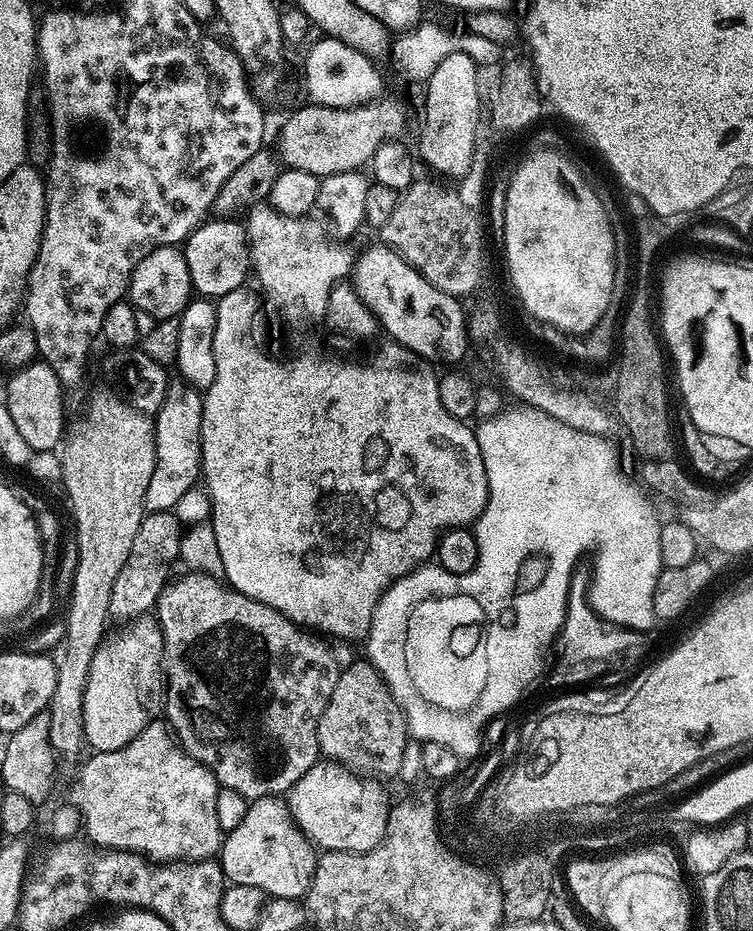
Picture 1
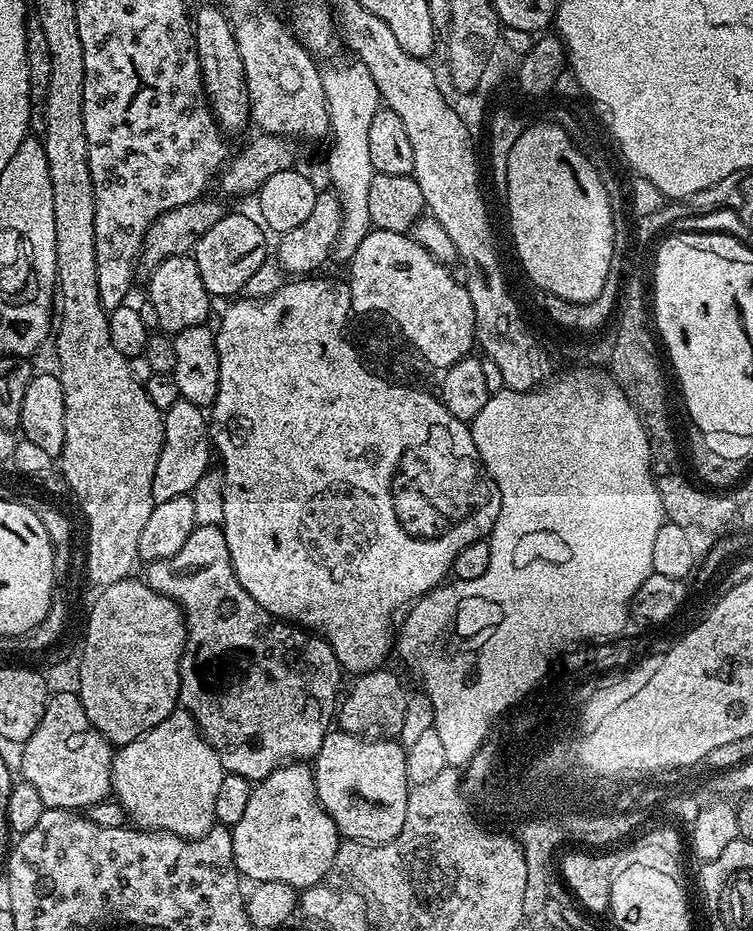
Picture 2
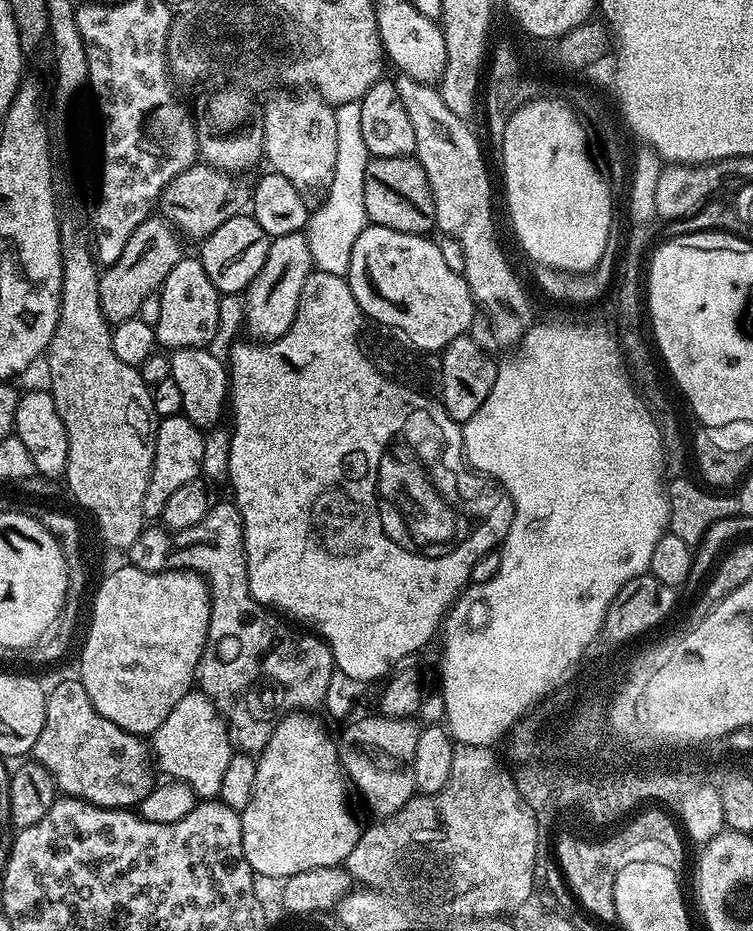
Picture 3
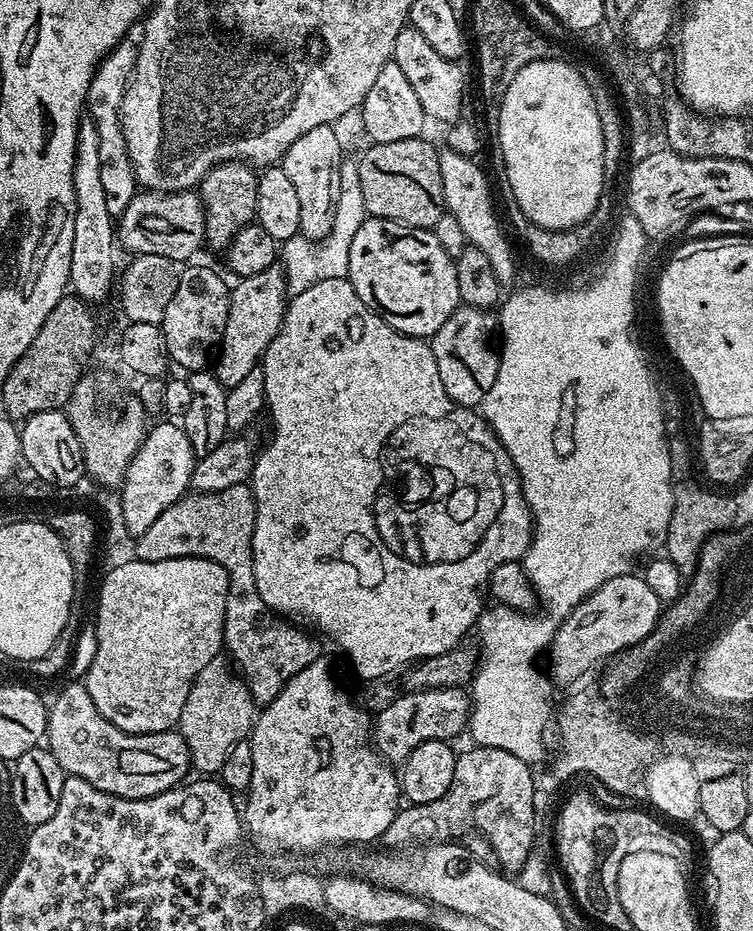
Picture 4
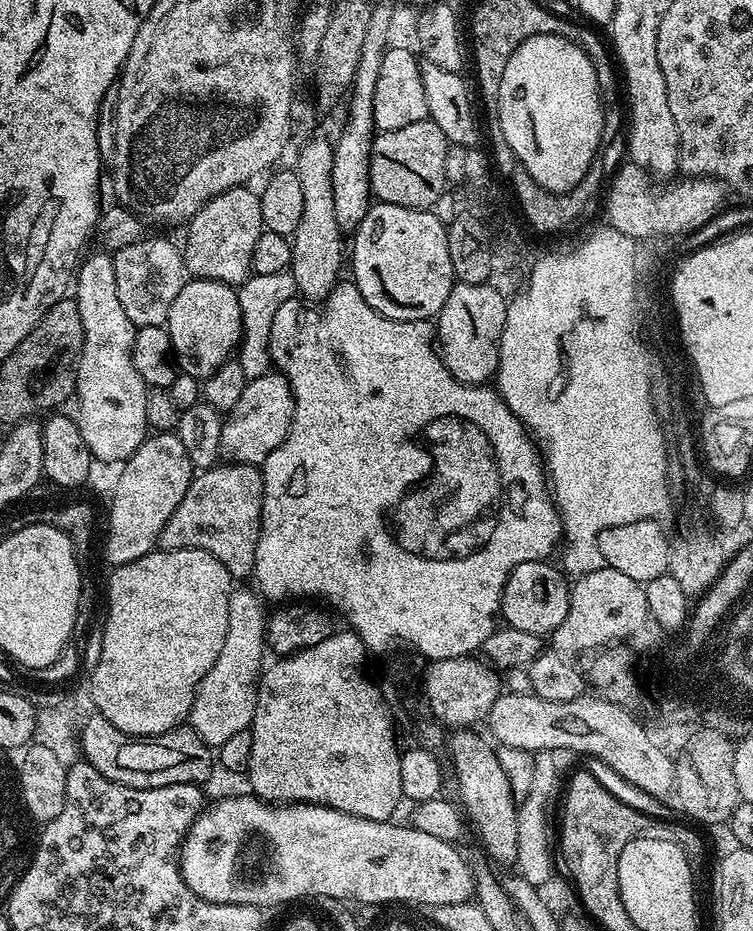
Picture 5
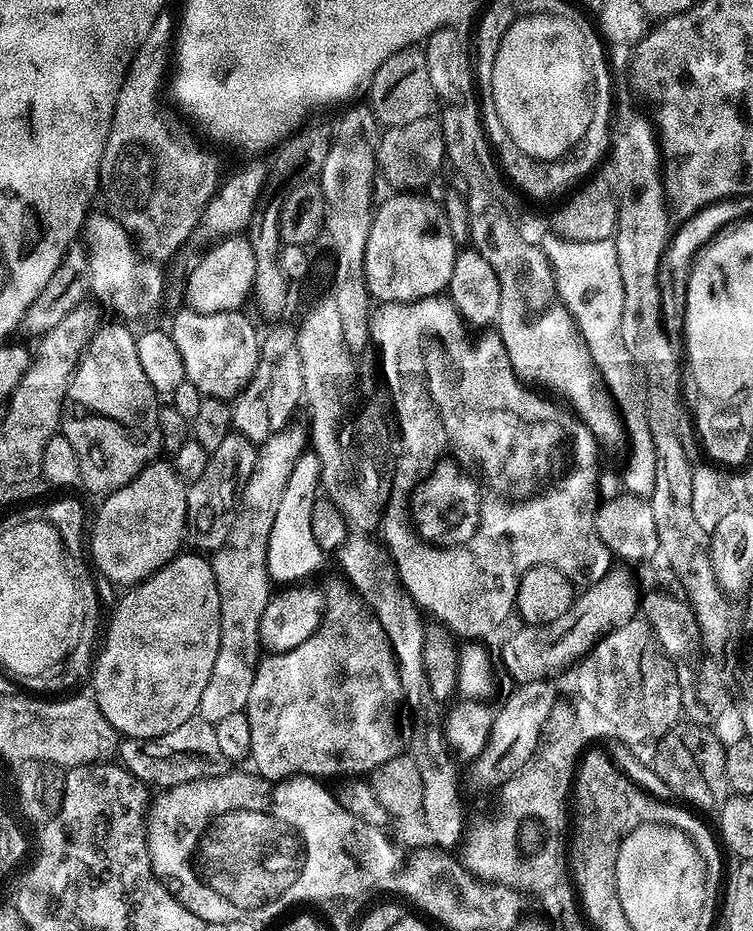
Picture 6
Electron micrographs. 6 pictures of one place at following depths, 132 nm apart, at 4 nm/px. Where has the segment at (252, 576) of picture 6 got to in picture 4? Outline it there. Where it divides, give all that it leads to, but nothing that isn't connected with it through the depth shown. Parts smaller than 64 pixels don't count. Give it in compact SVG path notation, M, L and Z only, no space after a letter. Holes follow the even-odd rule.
M221 654L206 662L206 670L194 678L190 694L186 694L186 706L182 706L178 731L190 750L192 768L200 774L219 773L234 744L245 739L252 730L253 713L244 712L244 703L249 703L250 697L245 685L234 672L232 677L231 671L227 655Z

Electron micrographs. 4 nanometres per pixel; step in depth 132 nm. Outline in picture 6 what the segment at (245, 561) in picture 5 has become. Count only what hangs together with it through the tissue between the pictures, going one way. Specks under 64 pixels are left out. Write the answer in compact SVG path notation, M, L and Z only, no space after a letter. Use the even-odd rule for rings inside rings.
M235 430L218 445L218 450L210 453L206 470L202 470L201 476L188 484L184 538L187 547L192 547L189 549L215 554L228 543L242 505L244 487L256 469L257 455L257 445Z

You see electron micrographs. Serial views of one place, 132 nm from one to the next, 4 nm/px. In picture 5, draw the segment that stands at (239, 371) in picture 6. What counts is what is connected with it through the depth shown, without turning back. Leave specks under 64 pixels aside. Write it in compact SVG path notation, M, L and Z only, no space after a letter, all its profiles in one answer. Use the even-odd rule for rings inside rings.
M188 278L170 306L166 323L175 363L185 376L212 376L239 349L244 331L238 291L217 280Z

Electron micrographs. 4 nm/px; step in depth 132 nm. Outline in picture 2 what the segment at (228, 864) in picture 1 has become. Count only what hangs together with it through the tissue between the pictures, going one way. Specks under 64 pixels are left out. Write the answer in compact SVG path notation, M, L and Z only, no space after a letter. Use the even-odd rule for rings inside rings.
M285 762L259 781L242 818L230 828L234 862L245 881L286 882L303 890L319 885L334 868L342 837L320 804L313 769L304 764Z

